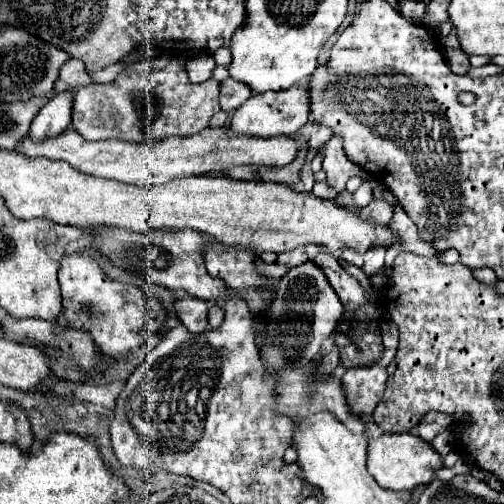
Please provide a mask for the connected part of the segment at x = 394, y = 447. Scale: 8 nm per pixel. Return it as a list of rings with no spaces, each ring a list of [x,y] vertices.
[[[413,431],[407,433],[383,433],[377,439],[369,439],[367,445],[367,471],[375,481],[393,491],[411,491],[417,485],[429,483],[435,475],[435,469],[441,467],[441,457],[433,451],[429,443],[419,439]]]

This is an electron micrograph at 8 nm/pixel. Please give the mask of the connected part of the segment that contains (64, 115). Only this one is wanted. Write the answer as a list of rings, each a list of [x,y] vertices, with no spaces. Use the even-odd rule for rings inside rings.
[[[57,93],[49,99],[47,105],[41,107],[39,115],[33,119],[29,135],[31,141],[43,141],[47,137],[59,137],[71,123],[71,101],[73,93]]]

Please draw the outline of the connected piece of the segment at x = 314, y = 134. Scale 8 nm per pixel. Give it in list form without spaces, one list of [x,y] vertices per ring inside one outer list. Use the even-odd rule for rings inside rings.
[[[315,125],[313,129],[311,129],[311,137],[309,137],[309,143],[307,143],[307,147],[309,147],[309,151],[315,151],[317,147],[321,147],[323,143],[327,143],[329,139],[331,139],[331,129],[329,127],[323,127],[323,125]]]

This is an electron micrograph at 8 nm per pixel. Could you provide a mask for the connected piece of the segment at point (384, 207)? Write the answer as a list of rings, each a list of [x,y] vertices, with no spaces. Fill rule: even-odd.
[[[371,201],[365,209],[359,211],[359,217],[363,221],[373,221],[377,225],[387,225],[389,219],[391,219],[391,213],[393,213],[393,209],[391,209],[389,203],[385,203],[385,201]]]

